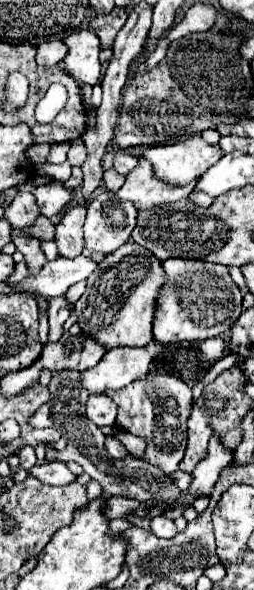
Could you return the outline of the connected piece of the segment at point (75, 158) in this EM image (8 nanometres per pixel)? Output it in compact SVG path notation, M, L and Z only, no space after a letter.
M78 138L76 142L70 142L70 150L68 150L68 162L72 166L82 166L86 158L86 146L82 142L82 138Z

